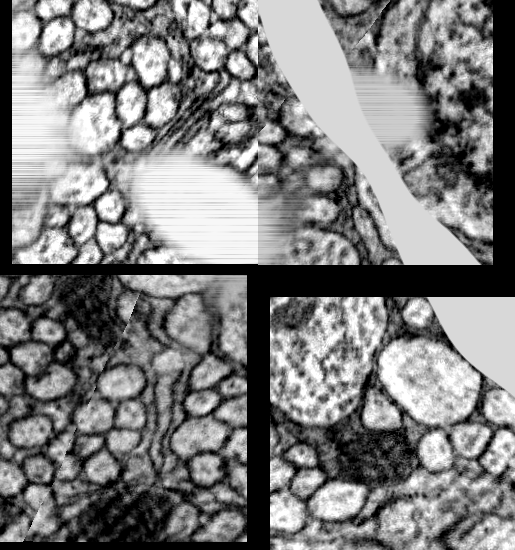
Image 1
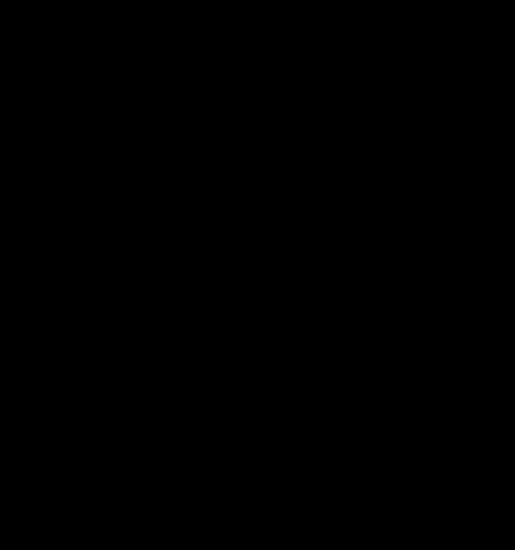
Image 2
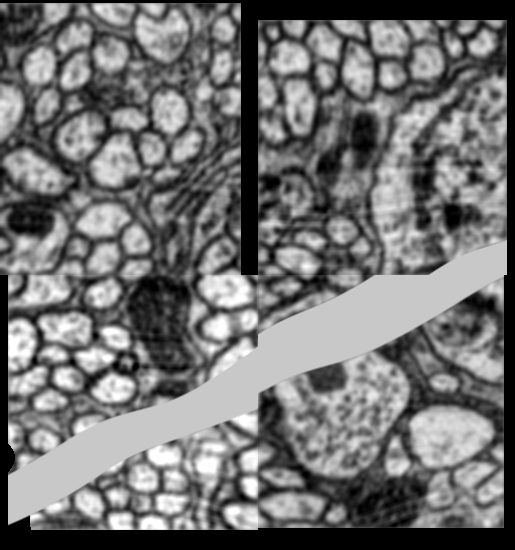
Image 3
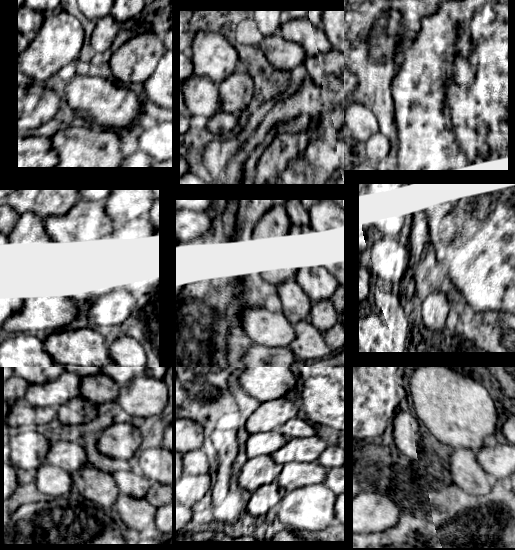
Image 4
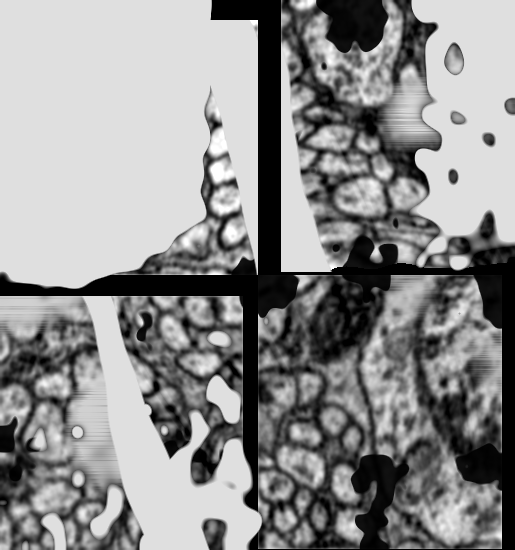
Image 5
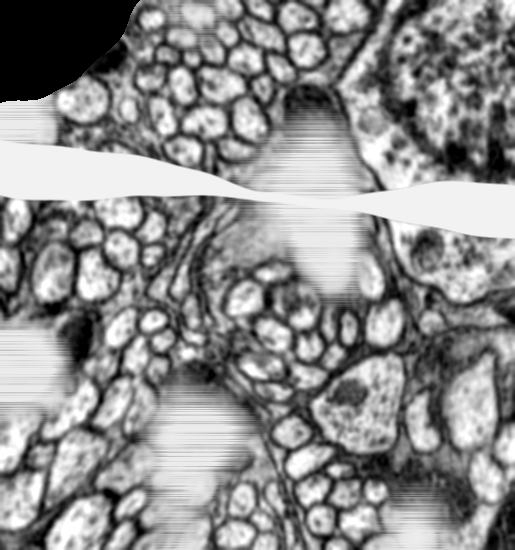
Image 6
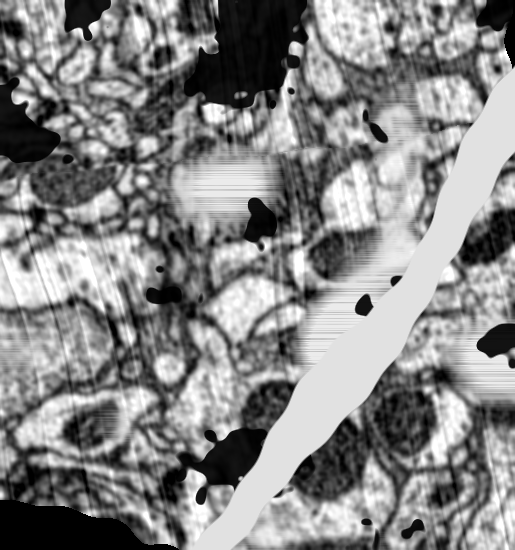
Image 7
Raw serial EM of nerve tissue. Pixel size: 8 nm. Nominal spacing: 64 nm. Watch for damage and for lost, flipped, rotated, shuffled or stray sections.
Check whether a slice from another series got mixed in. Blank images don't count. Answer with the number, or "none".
7

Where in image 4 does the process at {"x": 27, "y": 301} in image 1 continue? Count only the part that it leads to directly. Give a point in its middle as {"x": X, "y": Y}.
{"x": 113, "y": 309}

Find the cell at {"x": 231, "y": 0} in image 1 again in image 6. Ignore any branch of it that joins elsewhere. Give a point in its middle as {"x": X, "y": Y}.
{"x": 181, "y": 81}

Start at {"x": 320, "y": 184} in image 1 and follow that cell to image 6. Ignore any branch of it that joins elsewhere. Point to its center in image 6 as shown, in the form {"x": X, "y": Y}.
{"x": 370, "y": 277}

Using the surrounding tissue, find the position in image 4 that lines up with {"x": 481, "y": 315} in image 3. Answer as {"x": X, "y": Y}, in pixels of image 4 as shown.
{"x": 490, "y": 211}

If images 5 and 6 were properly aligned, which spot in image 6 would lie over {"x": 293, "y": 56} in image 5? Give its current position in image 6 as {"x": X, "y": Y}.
{"x": 295, "y": 424}

